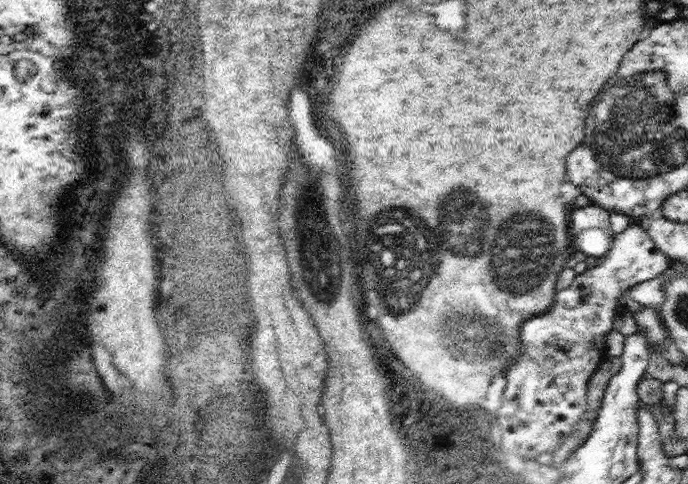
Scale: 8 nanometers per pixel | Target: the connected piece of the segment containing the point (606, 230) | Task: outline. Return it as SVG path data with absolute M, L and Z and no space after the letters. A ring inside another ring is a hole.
M585 206L571 212L569 218L571 246L585 256L595 256L597 260L611 250L613 230L609 224L609 212L597 206Z

